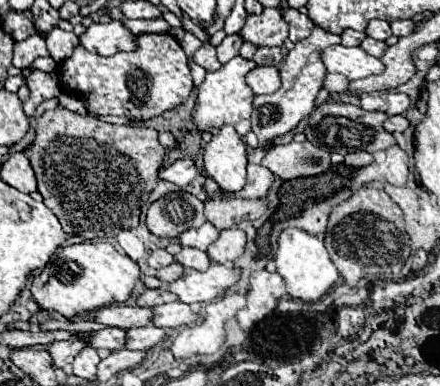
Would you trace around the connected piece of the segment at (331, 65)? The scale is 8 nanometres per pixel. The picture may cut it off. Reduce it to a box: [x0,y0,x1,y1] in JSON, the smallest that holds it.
[322,46,384,80]

